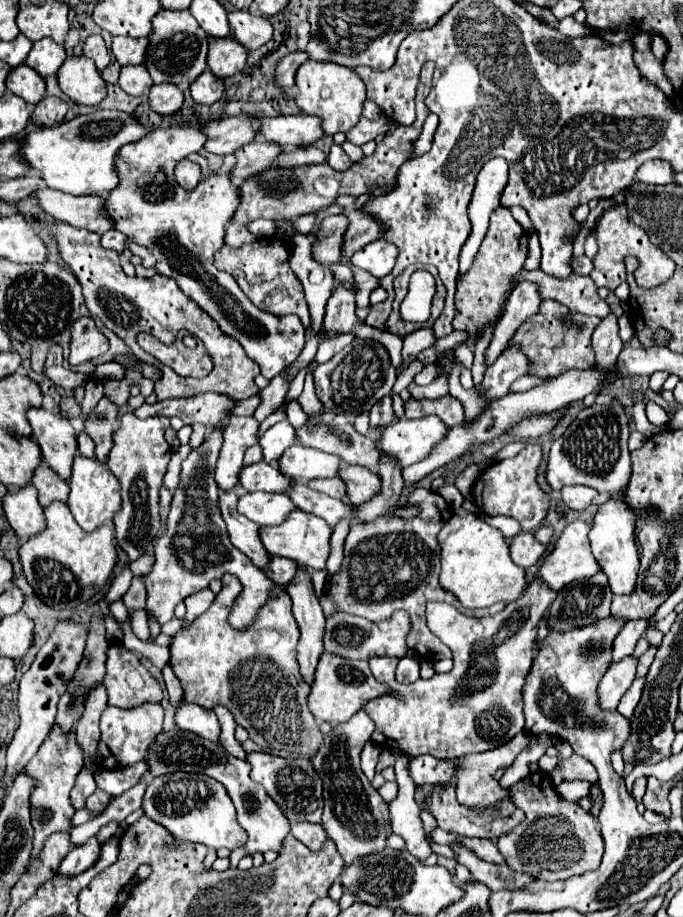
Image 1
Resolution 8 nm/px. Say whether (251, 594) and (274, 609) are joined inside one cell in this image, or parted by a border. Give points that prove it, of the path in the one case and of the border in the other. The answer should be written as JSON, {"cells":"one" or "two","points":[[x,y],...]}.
{"cells":"two","points":[[256,617],[258,616],[259,612],[261,612],[263,604],[266,604],[268,602],[271,590],[273,590],[273,588],[276,588],[277,584]]}

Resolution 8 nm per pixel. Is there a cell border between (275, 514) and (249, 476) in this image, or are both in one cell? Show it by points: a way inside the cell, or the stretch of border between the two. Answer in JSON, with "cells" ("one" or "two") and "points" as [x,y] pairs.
{"cells":"two","points":[[242,493],[265,491],[269,494],[288,494]]}

